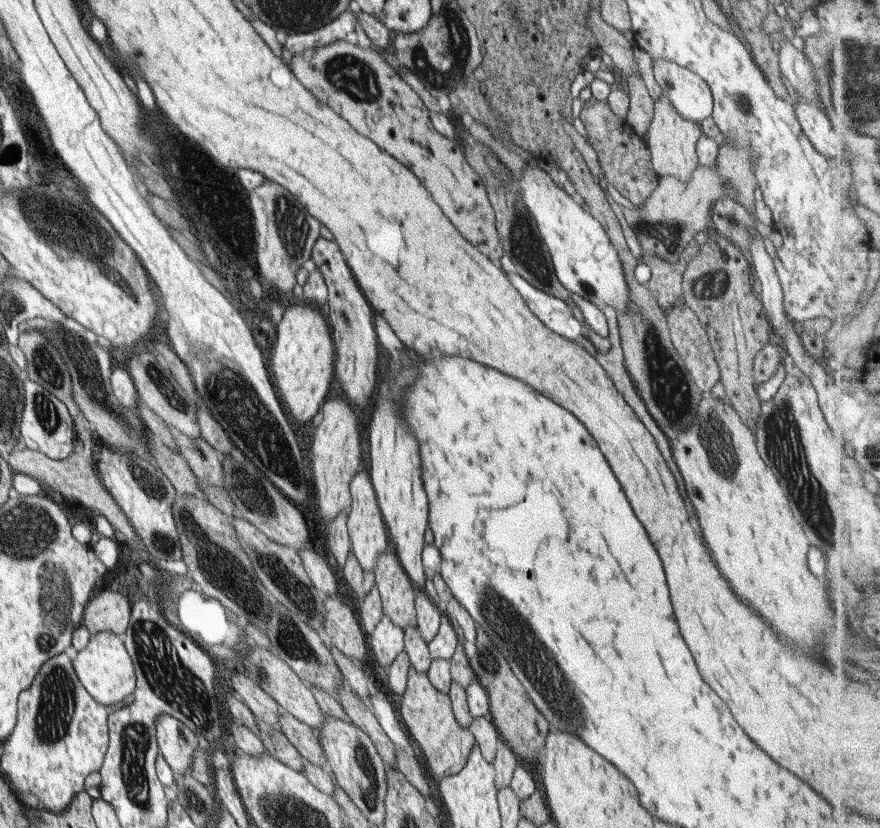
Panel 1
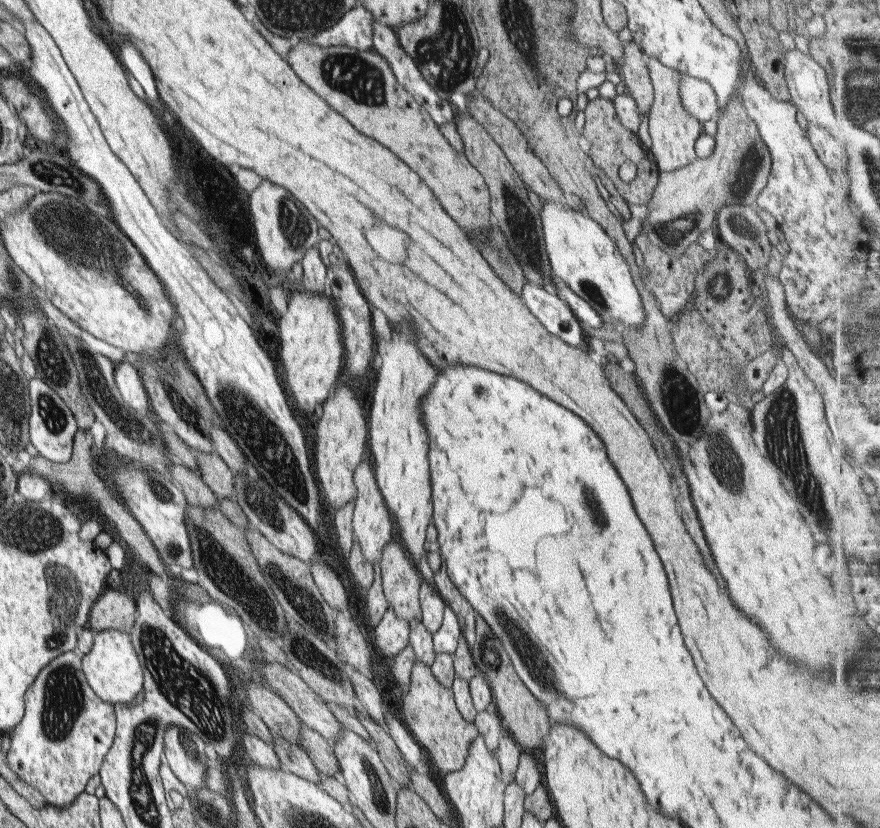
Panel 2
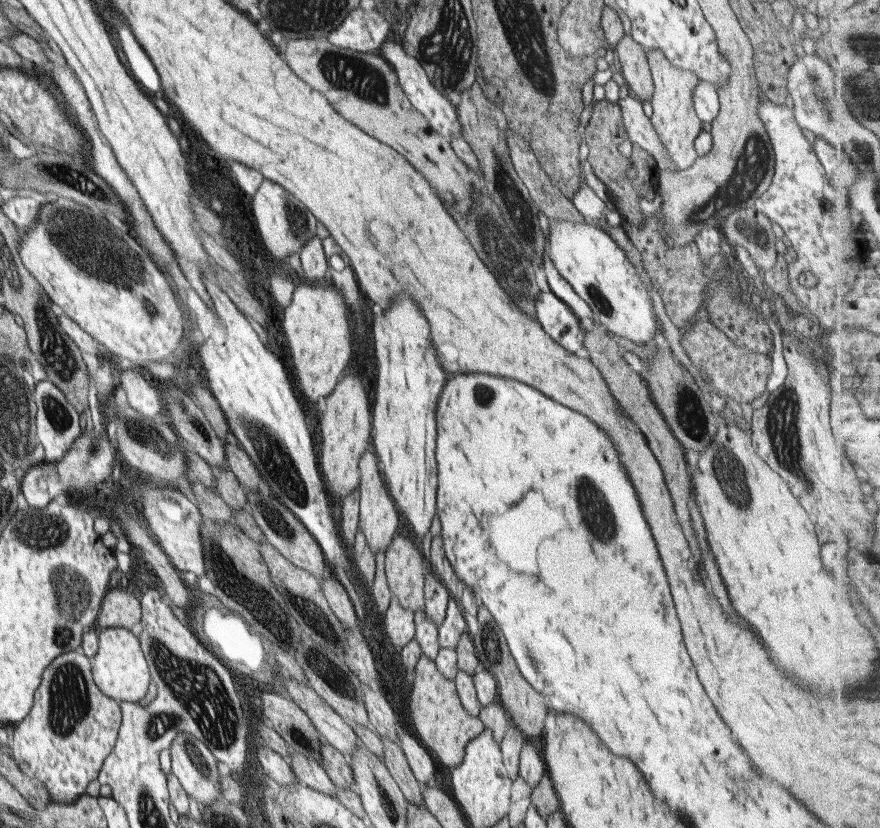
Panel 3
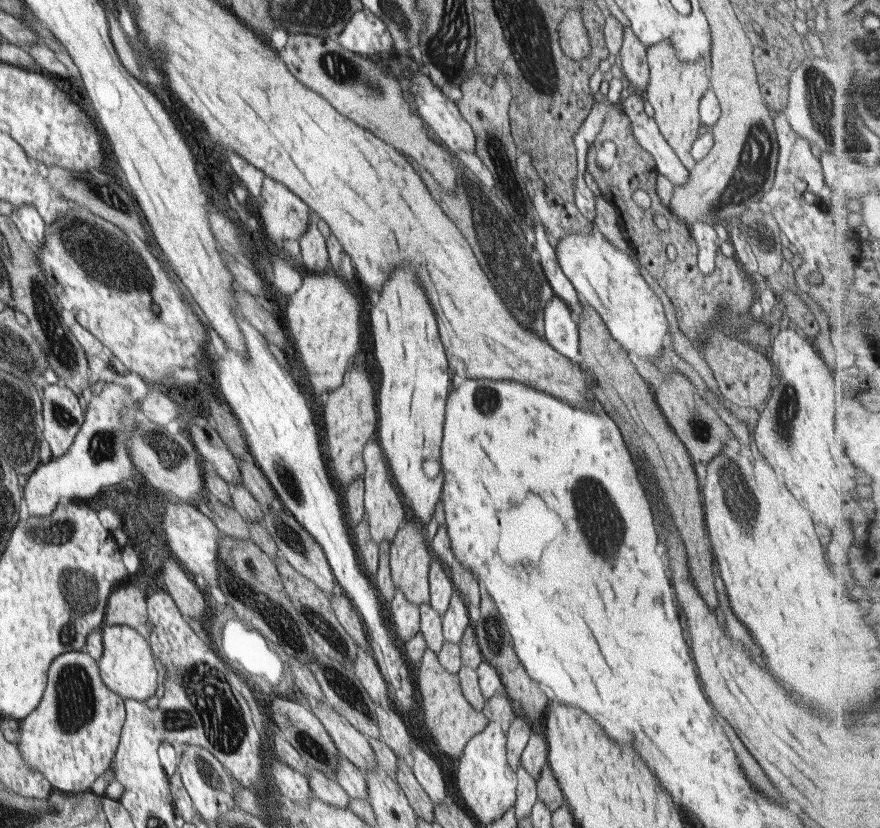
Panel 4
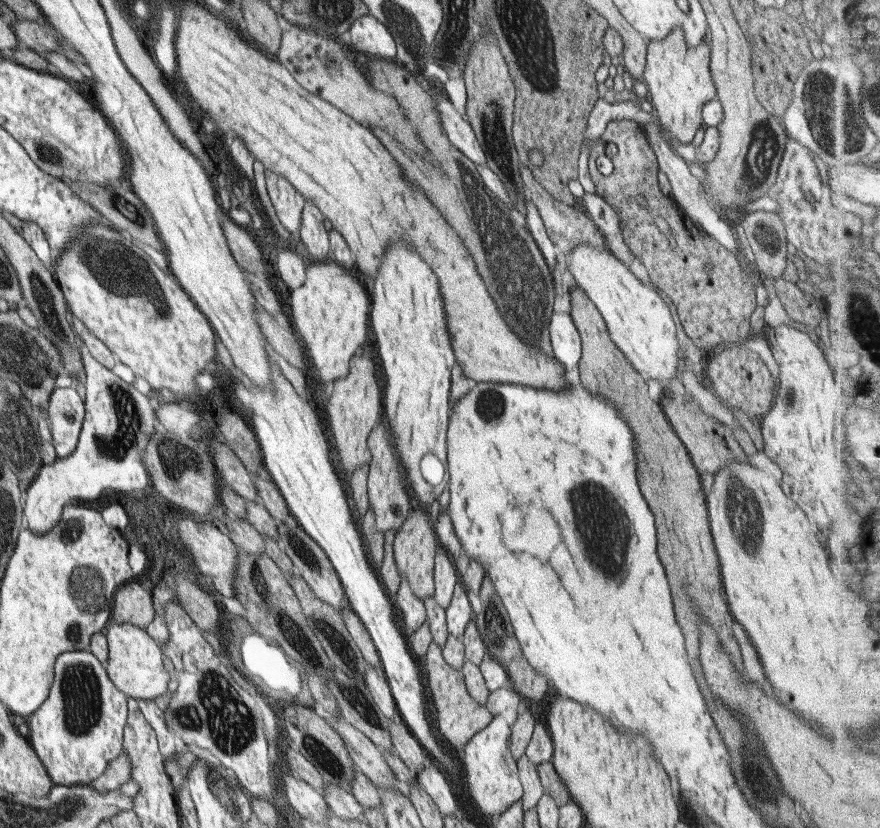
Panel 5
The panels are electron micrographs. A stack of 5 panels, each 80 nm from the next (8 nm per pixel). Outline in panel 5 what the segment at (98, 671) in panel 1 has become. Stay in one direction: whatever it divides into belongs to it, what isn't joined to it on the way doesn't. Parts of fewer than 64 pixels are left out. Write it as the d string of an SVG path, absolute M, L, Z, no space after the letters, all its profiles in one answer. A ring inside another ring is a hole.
M132 623L109 624L104 630L108 640L109 657L105 663L110 680L130 698L152 700L168 692L170 673L164 668L165 654L154 638L150 638L148 629Z

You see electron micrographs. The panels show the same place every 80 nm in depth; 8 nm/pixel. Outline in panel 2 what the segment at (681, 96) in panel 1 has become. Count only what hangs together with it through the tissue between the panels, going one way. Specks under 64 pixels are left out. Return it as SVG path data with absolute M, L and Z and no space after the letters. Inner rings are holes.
M681 72L680 76L682 76L680 100L685 109L701 123L718 116L719 104L712 86L708 82L689 76L684 72Z

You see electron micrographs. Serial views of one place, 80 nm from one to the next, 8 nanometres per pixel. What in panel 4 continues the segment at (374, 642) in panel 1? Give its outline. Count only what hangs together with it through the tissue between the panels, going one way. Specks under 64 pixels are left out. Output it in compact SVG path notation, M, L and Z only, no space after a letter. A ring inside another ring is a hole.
M396 589L387 609L392 614L390 622L397 642L402 645L416 636L420 629L420 607L410 602L404 596L403 590Z

